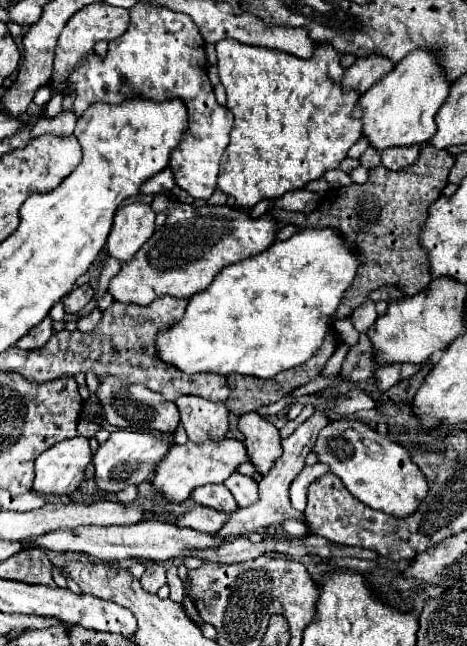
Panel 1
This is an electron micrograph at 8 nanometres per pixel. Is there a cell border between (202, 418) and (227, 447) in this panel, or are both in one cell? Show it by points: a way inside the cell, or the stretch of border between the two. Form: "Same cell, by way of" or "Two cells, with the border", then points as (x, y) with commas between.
Two cells, with the border (189, 441), (197, 443), (209, 439), (213, 439), (213, 441), (218, 441), (226, 437)

